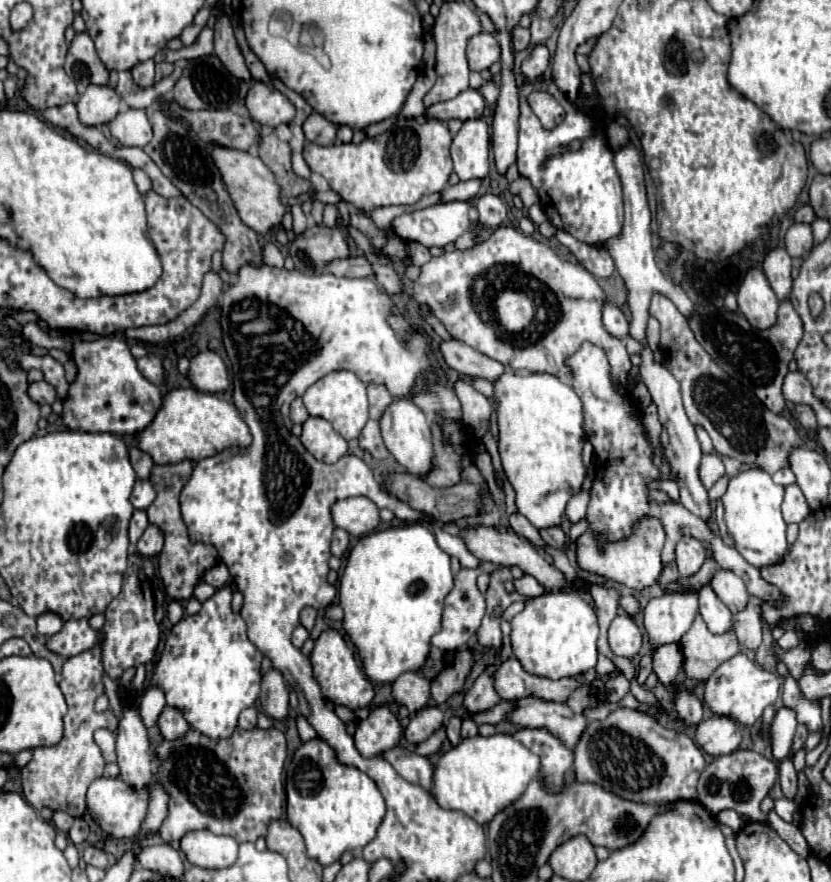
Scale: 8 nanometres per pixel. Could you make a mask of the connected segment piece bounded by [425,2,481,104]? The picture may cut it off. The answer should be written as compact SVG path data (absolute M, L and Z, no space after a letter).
M445 2L441 6L441 14L433 24L433 36L437 42L437 66L435 66L437 82L427 92L425 104L435 104L441 100L455 98L459 92L469 88L470 69L466 58L467 40L479 32L481 32L479 14L473 8L469 8L465 2Z

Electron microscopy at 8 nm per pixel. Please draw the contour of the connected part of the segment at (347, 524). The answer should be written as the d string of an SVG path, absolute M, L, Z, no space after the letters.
M349 496L331 506L333 524L351 536L365 536L379 526L379 510L365 496Z

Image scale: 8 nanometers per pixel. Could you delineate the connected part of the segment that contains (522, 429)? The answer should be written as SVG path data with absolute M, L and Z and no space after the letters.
M503 372L493 382L493 398L497 402L497 426L499 426L499 454L503 470L517 492L519 512L537 528L557 526L563 518L565 504L571 496L581 492L587 468L581 462L581 450L585 444L583 432L583 408L579 396L569 384L551 374L515 374Z

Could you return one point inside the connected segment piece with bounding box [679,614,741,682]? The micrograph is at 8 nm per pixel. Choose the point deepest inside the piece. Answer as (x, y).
(703, 651)

